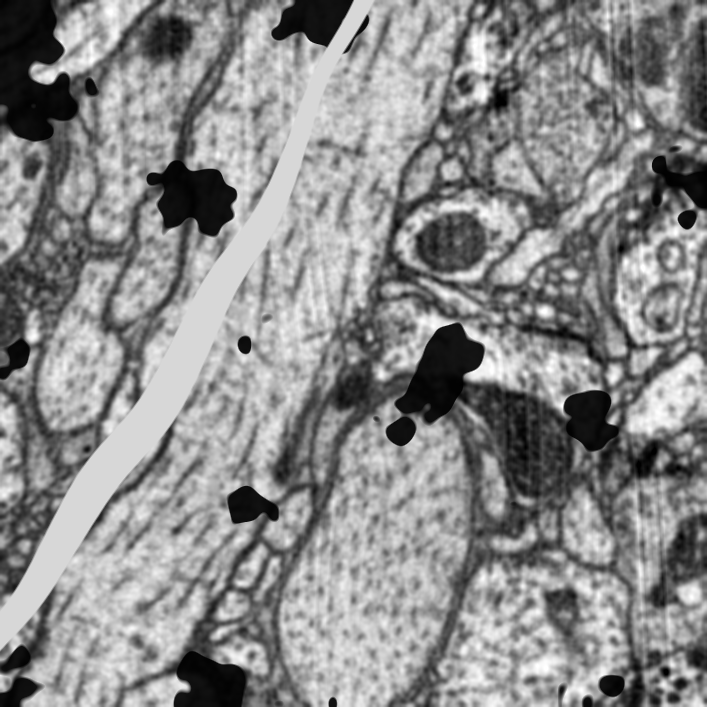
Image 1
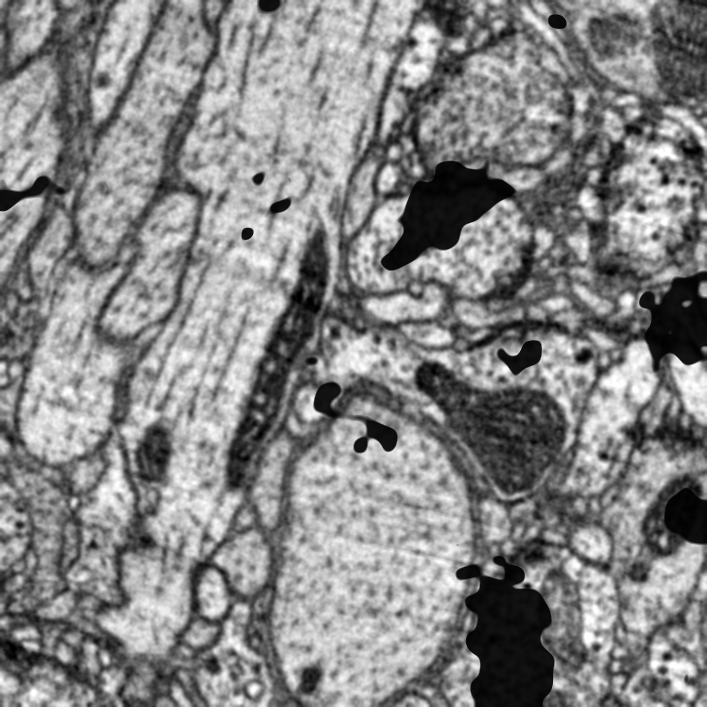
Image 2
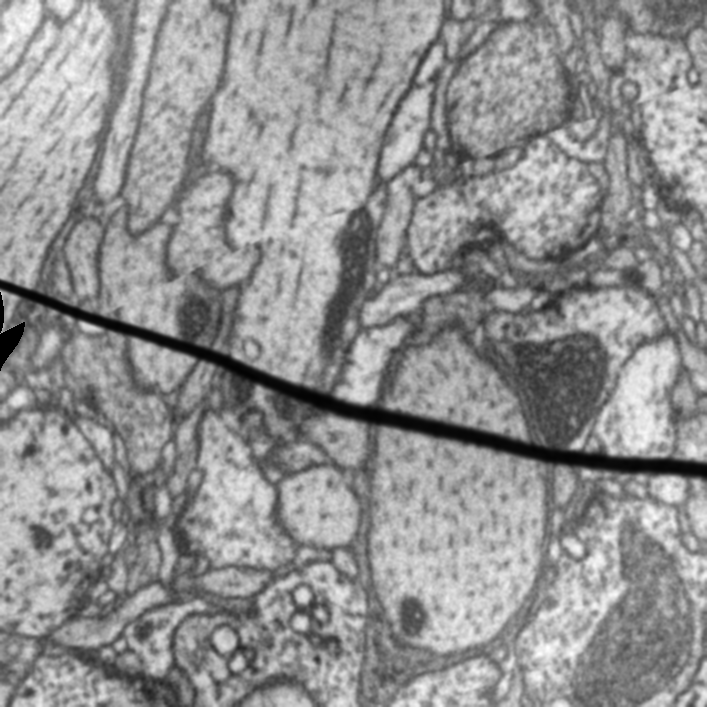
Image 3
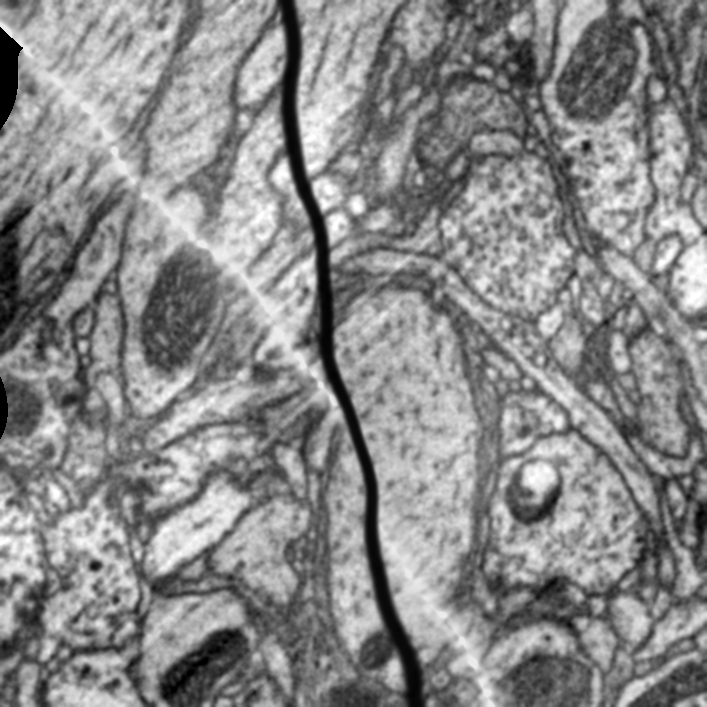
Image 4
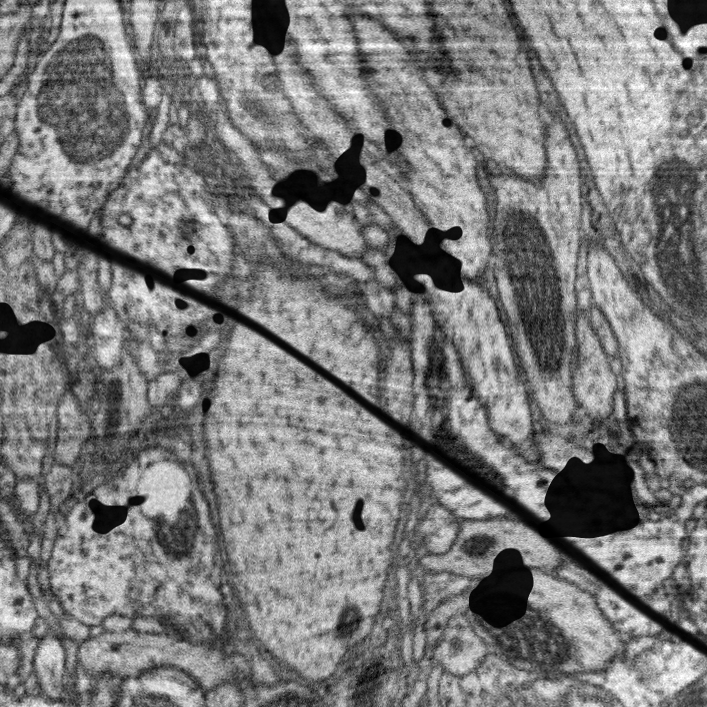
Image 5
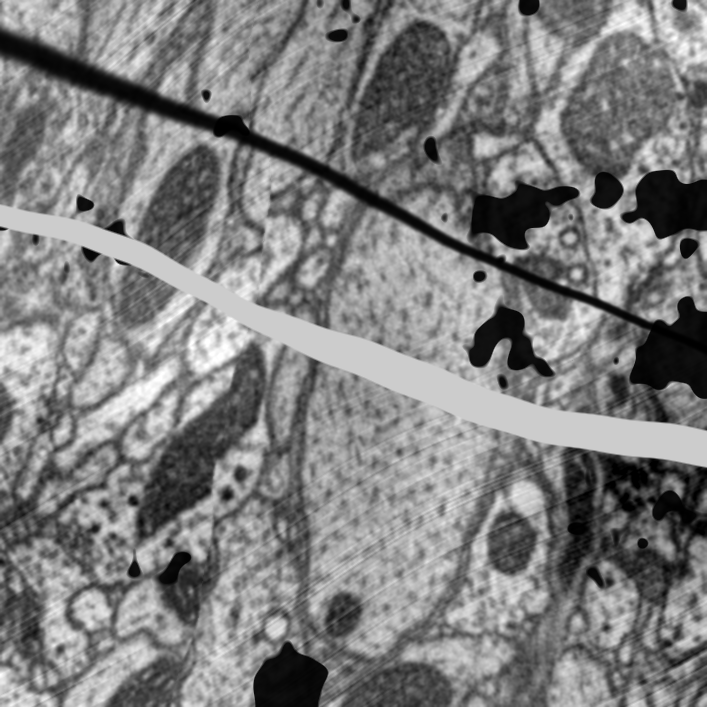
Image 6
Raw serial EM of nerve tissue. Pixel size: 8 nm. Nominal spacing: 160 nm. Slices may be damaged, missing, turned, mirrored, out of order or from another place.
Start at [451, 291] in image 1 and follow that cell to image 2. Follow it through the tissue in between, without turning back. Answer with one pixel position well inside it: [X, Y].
[432, 335]

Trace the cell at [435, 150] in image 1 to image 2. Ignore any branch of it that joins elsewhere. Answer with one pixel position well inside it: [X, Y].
[360, 202]

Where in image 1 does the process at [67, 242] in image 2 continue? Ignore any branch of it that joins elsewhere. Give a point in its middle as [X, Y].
[76, 192]

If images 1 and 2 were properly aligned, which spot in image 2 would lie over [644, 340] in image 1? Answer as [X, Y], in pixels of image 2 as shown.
[610, 296]

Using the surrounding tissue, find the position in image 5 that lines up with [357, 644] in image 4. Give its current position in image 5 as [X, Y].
[373, 619]

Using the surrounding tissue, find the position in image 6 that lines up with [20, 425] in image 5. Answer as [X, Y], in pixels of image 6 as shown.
[679, 416]

